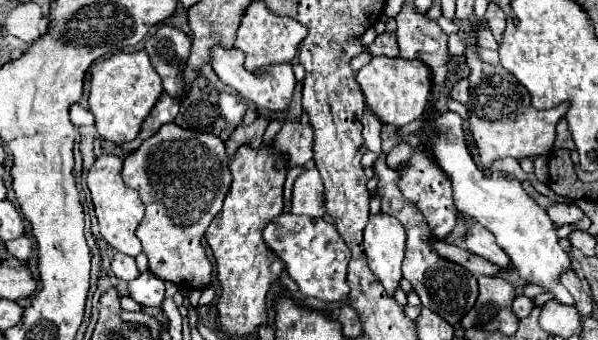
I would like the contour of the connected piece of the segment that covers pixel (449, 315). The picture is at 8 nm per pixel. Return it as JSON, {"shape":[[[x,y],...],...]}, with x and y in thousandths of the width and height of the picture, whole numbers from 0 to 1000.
{"shape":[[[637,459],[627,476],[627,506],[634,512],[634,571],[637,571],[637,618],[664,635],[671,647],[671,659],[681,676],[681,735],[677,735],[677,765],[674,765],[674,818],[681,818],[691,841],[691,853],[701,865],[704,894],[724,918],[731,918],[737,935],[744,935],[751,953],[768,953],[771,935],[791,906],[794,882],[798,882],[798,824],[788,800],[774,794],[774,782],[761,782],[761,771],[747,771],[747,759],[734,759],[734,747],[727,747],[727,735],[721,735],[721,700],[724,682],[717,676],[704,618],[697,618],[697,606],[684,588],[674,582],[671,559],[667,559],[667,529],[671,512],[654,500],[644,482],[644,465]]]}

